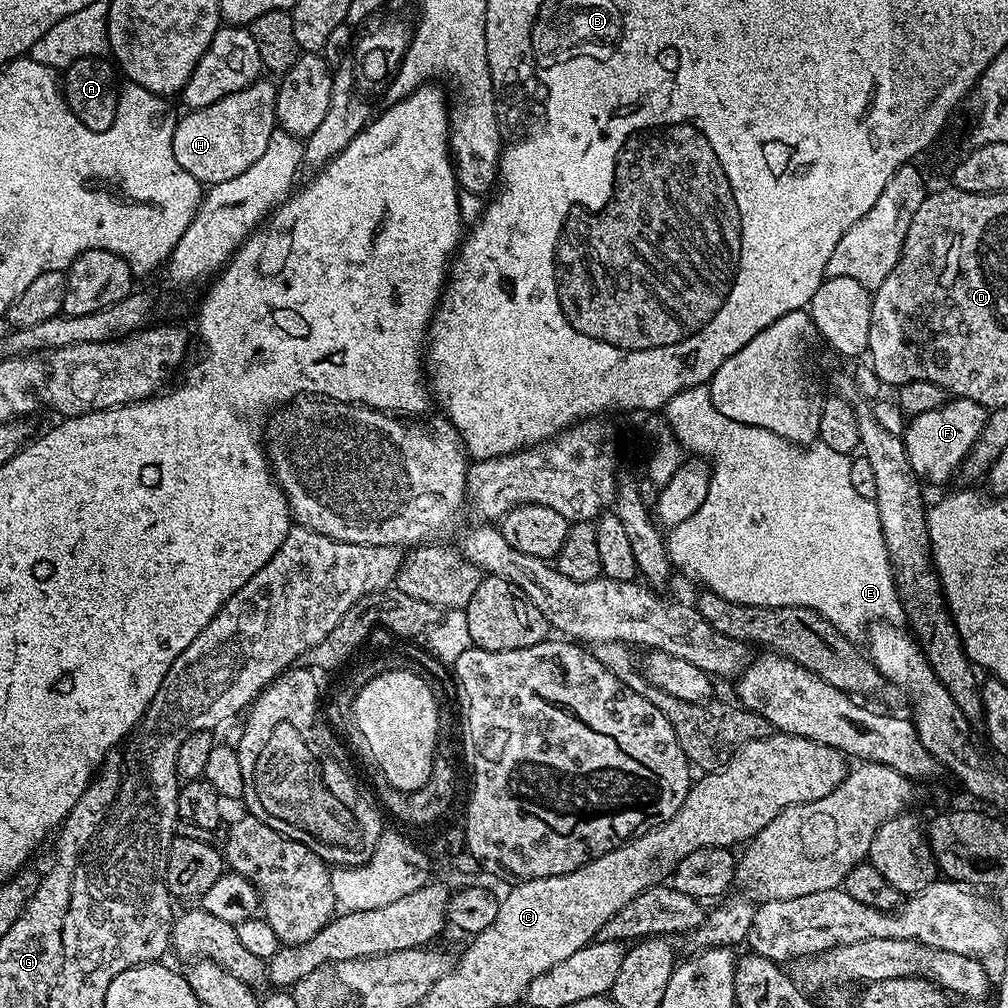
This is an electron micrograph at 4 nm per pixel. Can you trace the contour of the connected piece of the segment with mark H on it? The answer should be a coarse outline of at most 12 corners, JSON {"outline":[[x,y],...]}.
{"outline":[[261,78],[176,121],[174,158],[201,185],[254,166],[277,131]]}

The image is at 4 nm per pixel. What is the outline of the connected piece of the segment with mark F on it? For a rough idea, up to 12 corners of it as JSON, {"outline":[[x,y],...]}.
{"outline":[[952,398],[911,417],[902,439],[924,482],[954,476],[984,425]]}

